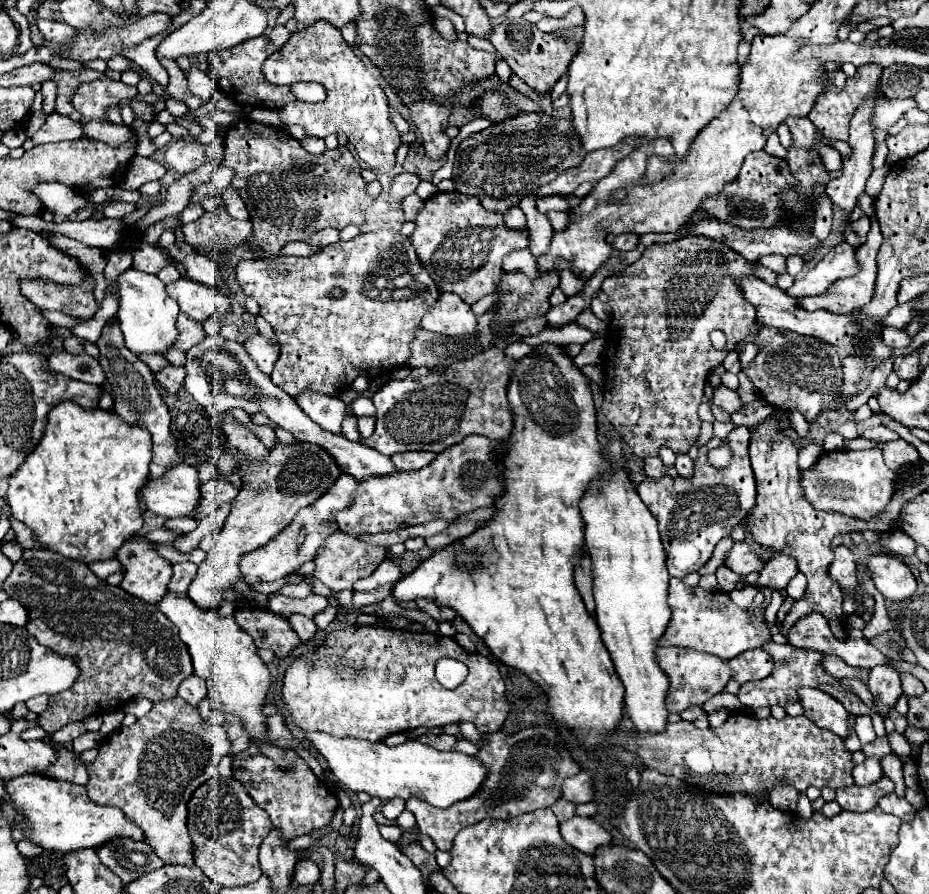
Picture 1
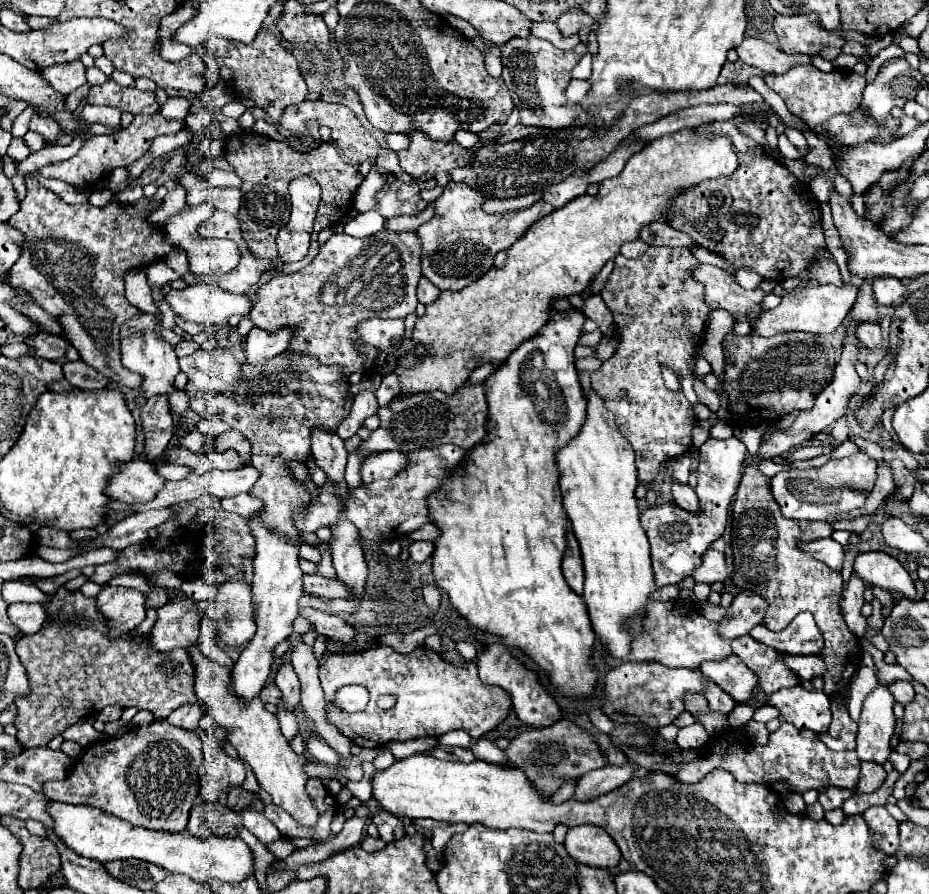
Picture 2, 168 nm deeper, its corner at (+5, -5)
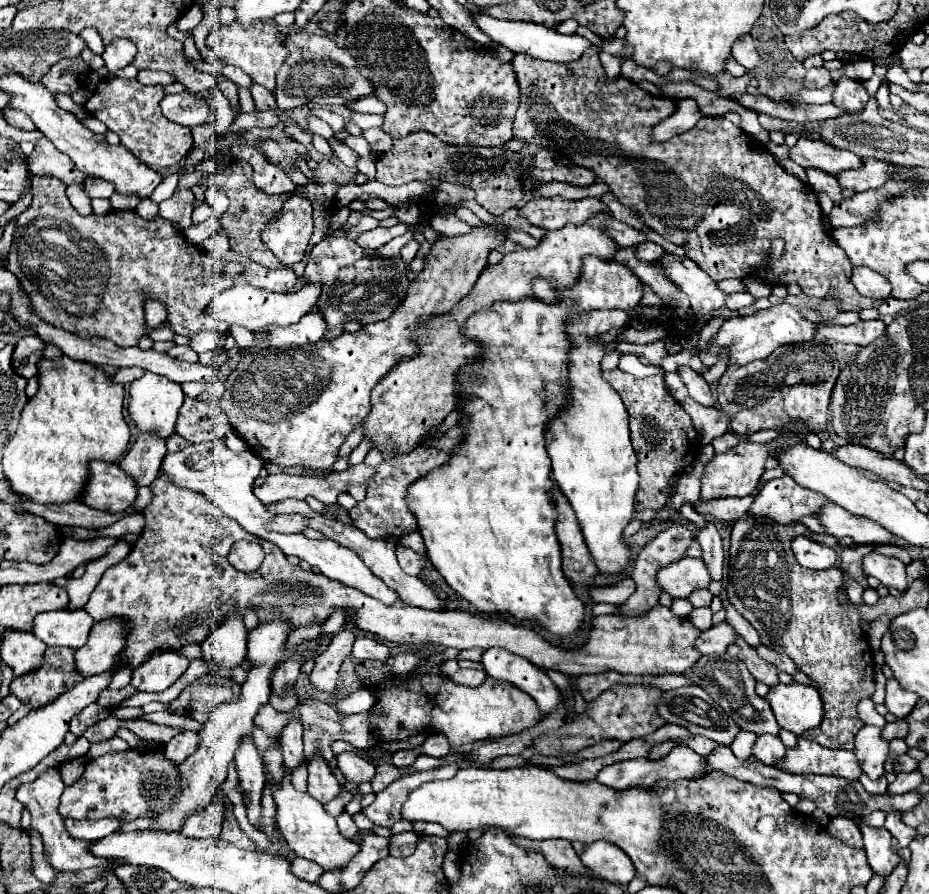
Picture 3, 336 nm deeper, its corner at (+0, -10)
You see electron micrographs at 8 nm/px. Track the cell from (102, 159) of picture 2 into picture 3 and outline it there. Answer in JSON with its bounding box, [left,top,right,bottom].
[30,137,88,185]

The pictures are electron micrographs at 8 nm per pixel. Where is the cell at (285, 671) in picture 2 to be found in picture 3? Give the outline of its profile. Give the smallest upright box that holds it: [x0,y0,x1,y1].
[280,719,304,767]

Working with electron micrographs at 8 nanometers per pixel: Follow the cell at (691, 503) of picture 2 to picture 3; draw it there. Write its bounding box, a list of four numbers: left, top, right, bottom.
[696,521,724,581]

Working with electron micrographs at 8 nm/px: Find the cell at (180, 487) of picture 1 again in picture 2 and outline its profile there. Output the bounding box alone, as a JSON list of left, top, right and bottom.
[105,458,165,504]

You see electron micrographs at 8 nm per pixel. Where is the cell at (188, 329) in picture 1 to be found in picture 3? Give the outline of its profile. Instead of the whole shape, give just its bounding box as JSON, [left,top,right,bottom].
[168,345,198,363]

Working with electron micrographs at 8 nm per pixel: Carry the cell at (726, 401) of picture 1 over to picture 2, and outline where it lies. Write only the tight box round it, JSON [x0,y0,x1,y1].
[693,380,721,412]

